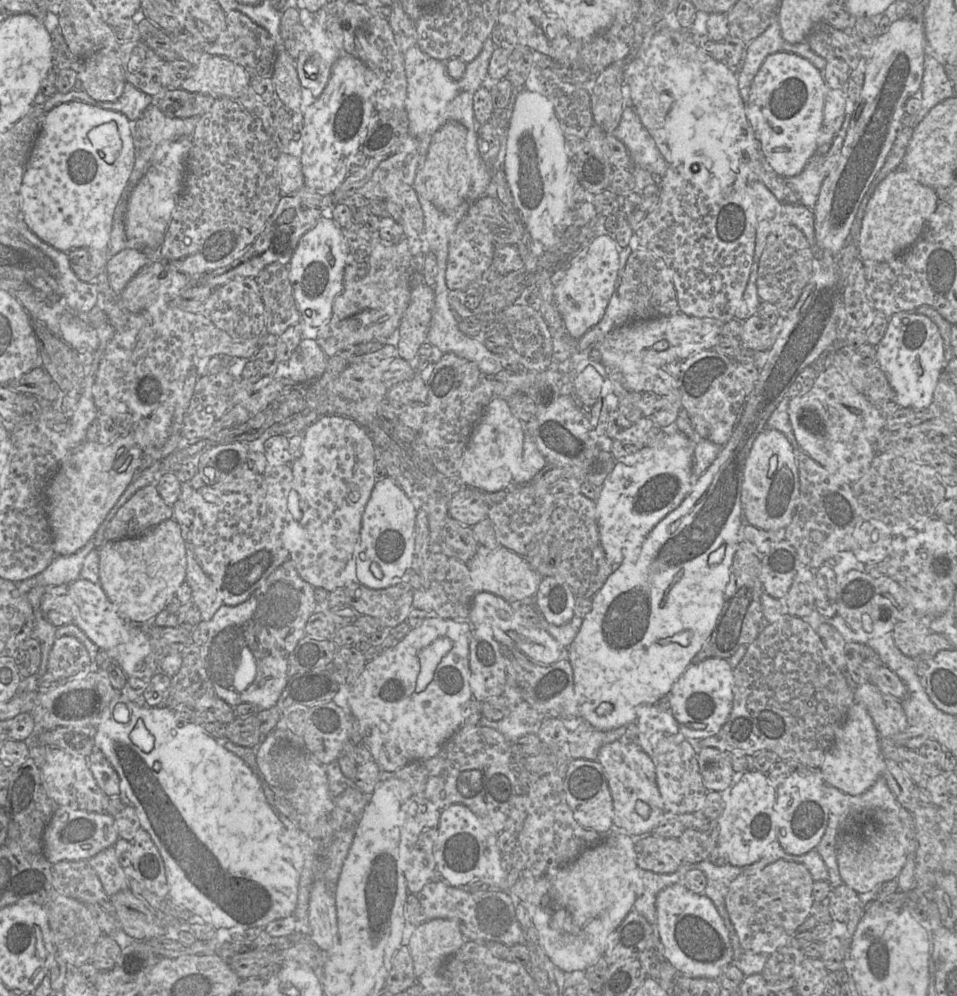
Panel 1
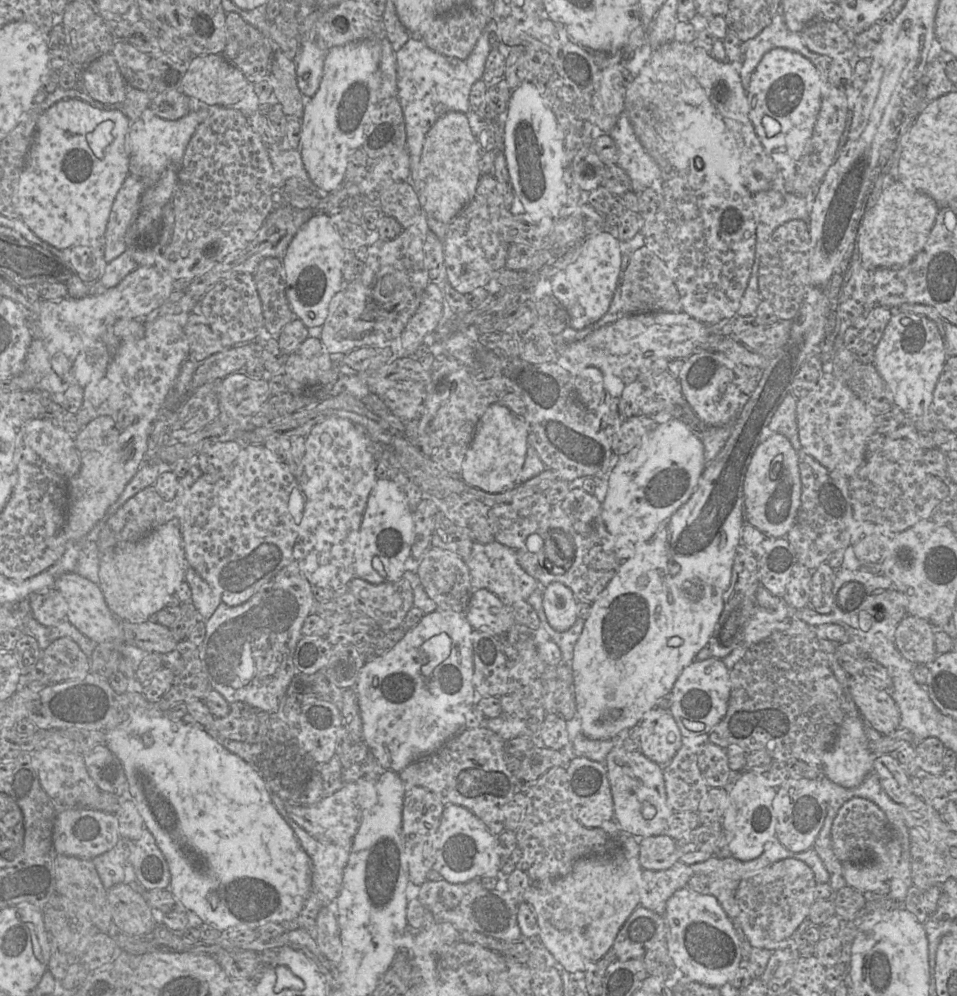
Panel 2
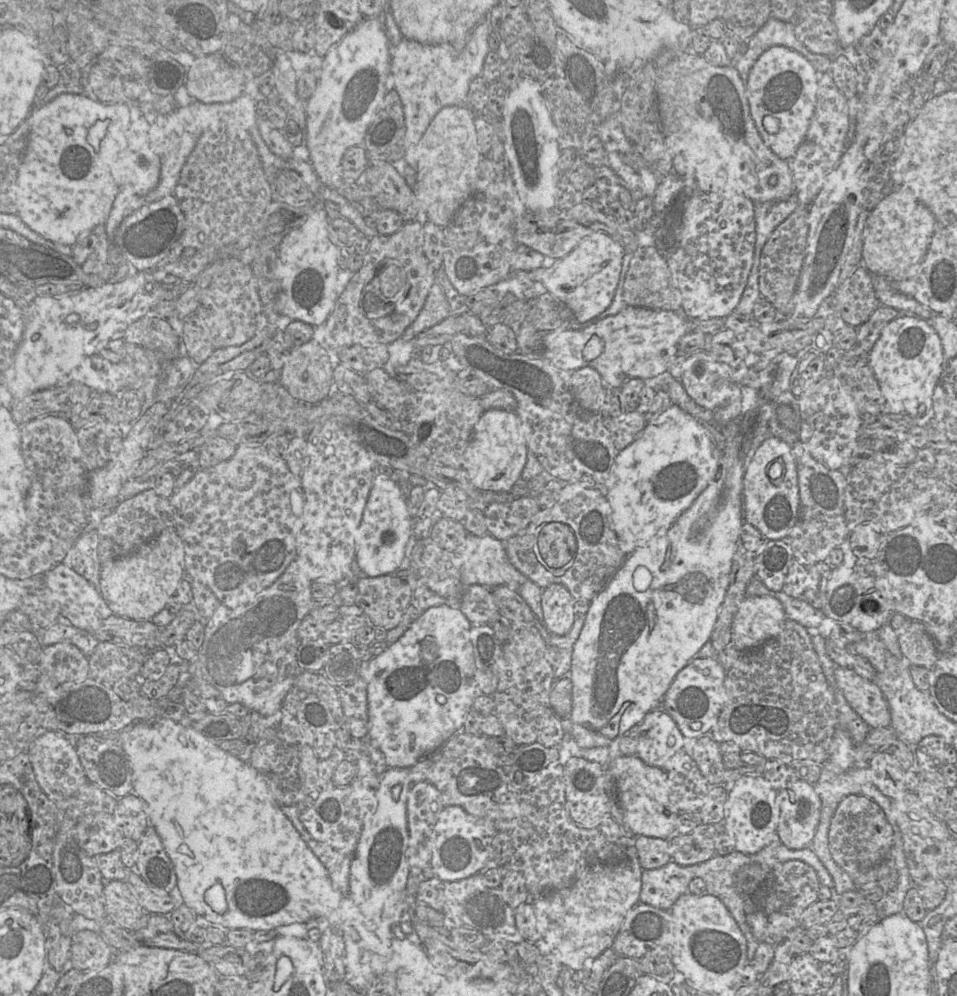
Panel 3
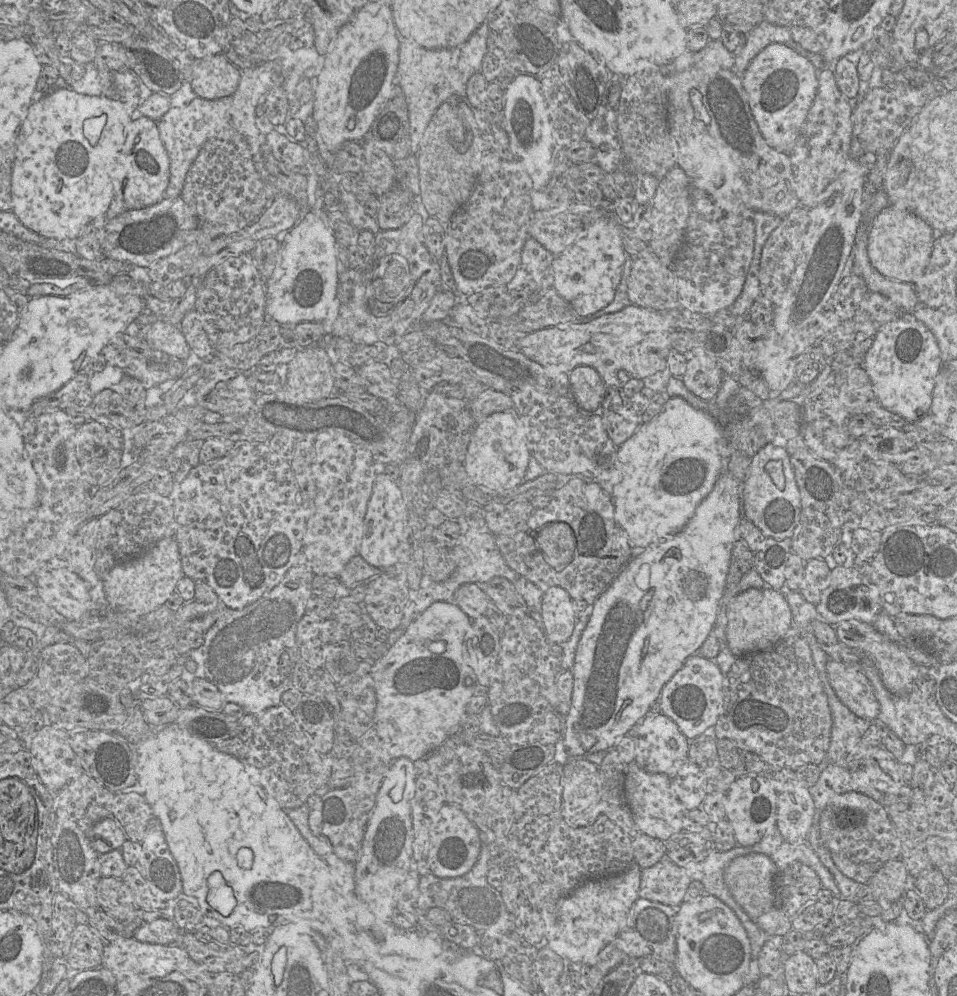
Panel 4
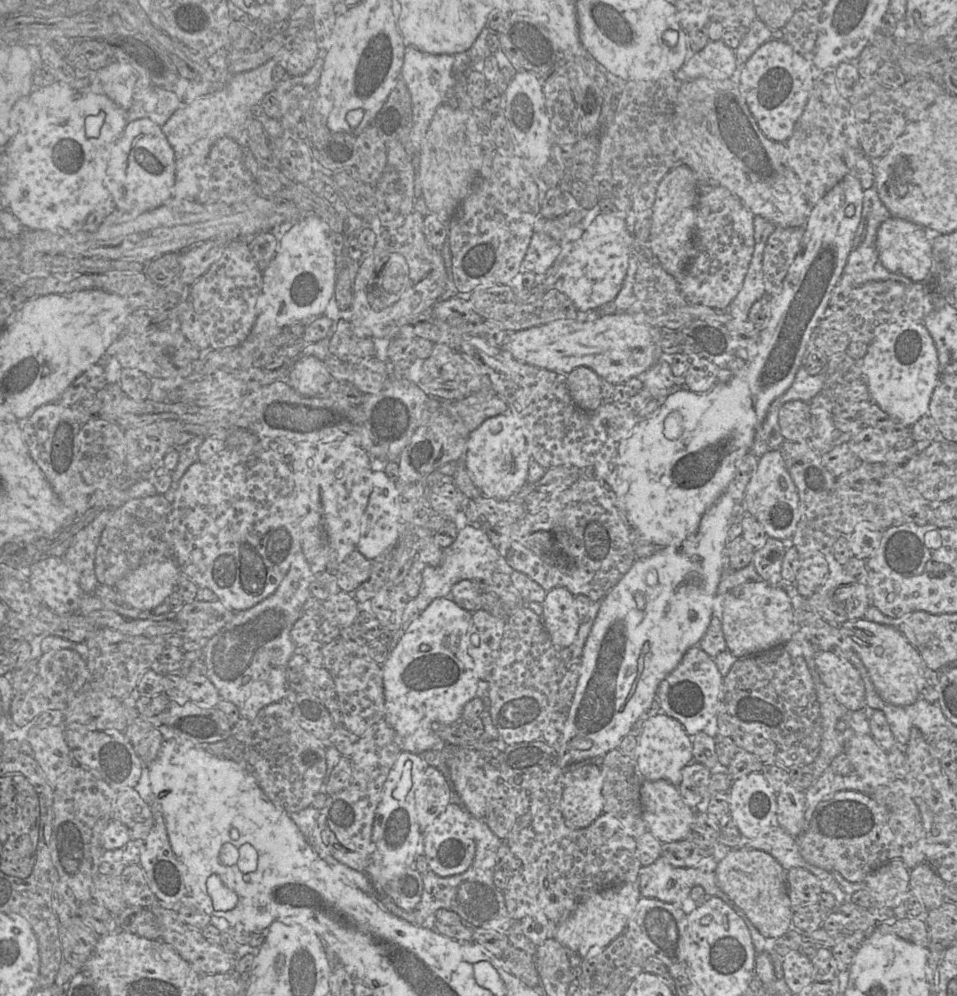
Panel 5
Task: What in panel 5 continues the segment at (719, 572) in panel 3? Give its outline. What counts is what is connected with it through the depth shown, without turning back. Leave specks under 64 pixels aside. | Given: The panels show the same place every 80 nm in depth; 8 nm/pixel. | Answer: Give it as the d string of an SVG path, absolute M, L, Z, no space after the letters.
M728 492L723 493L702 516L699 527L693 535L683 540L680 544L658 548L653 555L647 558L636 559L629 571L601 600L599 611L582 651L581 671L562 734L557 745L550 745L553 746L557 752L556 763L559 766L566 769L571 764L604 755L608 751L618 748L621 740L624 736L628 735L635 721L647 710L652 701L656 698L660 682L679 664L689 648L699 644L713 616L713 605L717 595L717 588L725 569L725 549L728 543L728 530L735 512L736 502Z

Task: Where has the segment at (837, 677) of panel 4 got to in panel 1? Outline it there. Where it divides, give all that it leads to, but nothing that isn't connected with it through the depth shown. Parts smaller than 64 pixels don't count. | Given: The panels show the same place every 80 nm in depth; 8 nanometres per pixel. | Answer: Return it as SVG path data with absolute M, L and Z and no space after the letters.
M867 682L854 689L855 701L861 703L871 716L881 739L891 739L909 726L901 701L883 693L873 683Z

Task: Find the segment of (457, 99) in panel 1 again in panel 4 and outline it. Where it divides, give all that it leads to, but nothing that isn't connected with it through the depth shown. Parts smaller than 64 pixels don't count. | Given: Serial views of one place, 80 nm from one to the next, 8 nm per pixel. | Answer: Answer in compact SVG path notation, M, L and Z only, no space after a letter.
M486 19L464 44L449 49L427 49L409 40L400 42L396 83L403 90L408 106L411 154L418 155L424 132L436 109L452 96L465 96L469 78L481 72L488 52L489 30Z

